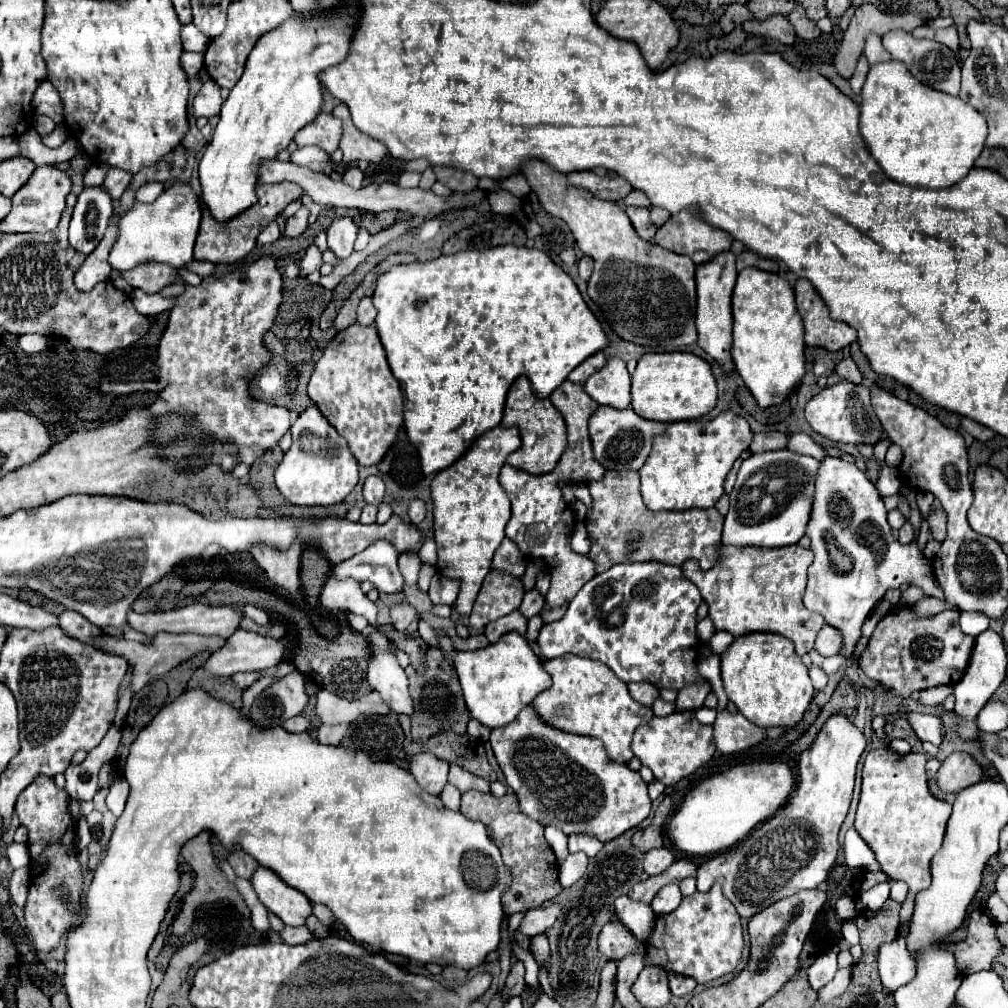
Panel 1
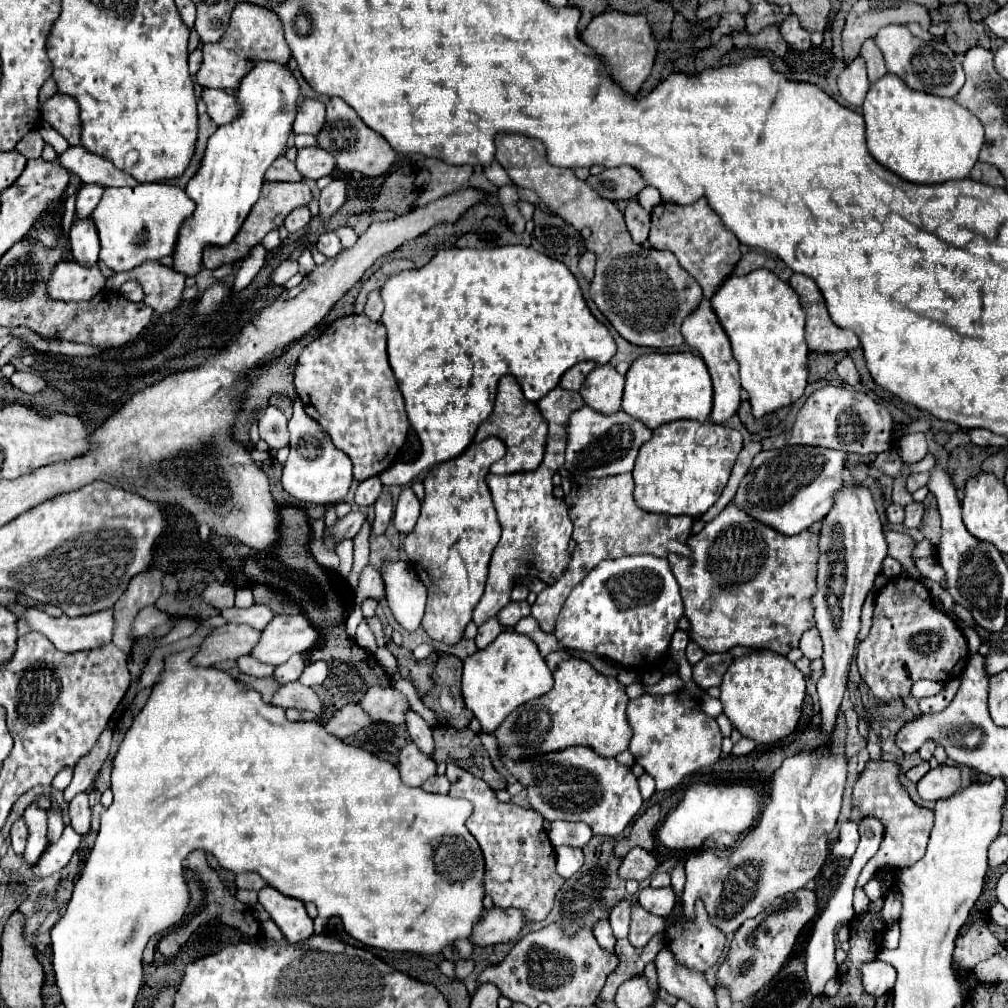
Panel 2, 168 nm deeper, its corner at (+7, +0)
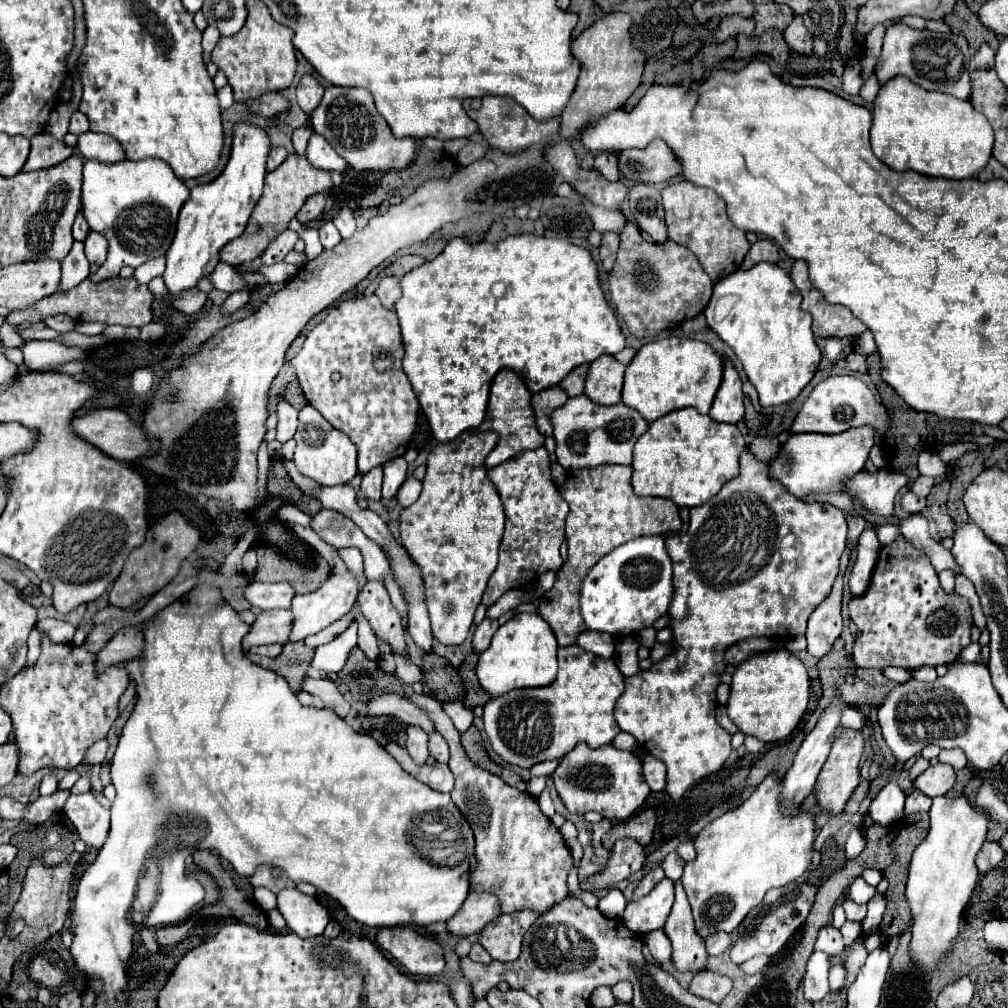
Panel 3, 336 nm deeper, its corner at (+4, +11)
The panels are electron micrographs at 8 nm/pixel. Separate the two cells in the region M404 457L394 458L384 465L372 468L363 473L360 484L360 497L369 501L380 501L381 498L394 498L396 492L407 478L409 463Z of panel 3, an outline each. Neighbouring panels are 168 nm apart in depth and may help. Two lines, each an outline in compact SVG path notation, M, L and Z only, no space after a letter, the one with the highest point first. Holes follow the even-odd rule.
M404 457L394 458L384 465L383 468L383 482L381 486L381 498L394 498L396 497L396 492L404 483L407 478L408 465L409 463L404 460Z
M378 466L363 473L360 484L360 497L369 501L380 501L383 482L383 468Z

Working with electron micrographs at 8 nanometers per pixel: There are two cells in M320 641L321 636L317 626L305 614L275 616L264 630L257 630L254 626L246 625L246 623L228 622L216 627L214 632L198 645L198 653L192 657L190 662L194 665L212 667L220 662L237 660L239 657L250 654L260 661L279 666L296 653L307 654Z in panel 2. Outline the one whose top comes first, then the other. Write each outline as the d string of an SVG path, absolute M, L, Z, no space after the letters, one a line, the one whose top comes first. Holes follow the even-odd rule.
M305 614L278 615L262 630L261 640L250 655L279 666L296 653L307 654L320 641L317 626Z
M224 623L216 627L200 645L198 653L190 662L194 665L212 667L220 662L237 660L251 654L261 640L262 630L246 623Z

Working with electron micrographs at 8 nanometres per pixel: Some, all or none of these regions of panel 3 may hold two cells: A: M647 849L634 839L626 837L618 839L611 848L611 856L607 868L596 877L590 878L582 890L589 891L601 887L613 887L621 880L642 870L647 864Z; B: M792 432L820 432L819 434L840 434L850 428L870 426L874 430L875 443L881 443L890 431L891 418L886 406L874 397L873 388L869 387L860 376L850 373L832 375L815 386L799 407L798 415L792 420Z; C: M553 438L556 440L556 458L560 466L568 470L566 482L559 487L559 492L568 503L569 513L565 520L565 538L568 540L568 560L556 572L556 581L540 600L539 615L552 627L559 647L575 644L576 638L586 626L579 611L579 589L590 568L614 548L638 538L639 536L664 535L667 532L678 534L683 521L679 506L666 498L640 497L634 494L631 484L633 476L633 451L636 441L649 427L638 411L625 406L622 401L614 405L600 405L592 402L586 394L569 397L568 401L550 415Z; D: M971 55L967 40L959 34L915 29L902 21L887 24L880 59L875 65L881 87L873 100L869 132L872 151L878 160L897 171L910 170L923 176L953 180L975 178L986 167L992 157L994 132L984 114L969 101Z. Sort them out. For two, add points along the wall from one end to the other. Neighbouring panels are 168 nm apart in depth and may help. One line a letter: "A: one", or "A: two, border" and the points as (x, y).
A: one
B: one
C: two, border (630, 465), (619, 463), (601, 464), (592, 467), (570, 468), (568, 470)
D: two, border (880, 84), (893, 75), (902, 74), (926, 89), (942, 91), (959, 98), (968, 99)

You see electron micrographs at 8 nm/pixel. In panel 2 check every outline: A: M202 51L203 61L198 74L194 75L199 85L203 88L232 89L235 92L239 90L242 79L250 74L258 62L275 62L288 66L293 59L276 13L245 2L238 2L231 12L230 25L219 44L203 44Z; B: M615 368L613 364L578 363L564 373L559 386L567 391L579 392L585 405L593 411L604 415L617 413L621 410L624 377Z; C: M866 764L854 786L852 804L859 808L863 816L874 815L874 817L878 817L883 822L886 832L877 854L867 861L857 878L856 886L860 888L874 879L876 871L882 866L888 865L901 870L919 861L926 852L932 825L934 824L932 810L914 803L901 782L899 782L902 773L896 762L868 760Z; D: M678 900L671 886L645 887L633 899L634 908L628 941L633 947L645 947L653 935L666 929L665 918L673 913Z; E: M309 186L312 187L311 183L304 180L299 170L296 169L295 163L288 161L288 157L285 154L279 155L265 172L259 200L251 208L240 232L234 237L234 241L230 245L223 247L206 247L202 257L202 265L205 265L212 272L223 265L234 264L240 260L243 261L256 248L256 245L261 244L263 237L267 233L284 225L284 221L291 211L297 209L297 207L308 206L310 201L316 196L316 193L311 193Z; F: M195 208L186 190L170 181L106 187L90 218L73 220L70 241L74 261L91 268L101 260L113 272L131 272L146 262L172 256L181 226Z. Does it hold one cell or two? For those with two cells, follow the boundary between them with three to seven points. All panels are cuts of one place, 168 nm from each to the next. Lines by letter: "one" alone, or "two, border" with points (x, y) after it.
A: one
B: two, border (596, 364), (586, 375), (578, 391)
C: one
D: two, border (635, 898), (645, 910), (664, 918)
E: two, border (303, 180), (283, 180), (264, 182)
F: two, border (90, 217), (98, 236), (99, 259)

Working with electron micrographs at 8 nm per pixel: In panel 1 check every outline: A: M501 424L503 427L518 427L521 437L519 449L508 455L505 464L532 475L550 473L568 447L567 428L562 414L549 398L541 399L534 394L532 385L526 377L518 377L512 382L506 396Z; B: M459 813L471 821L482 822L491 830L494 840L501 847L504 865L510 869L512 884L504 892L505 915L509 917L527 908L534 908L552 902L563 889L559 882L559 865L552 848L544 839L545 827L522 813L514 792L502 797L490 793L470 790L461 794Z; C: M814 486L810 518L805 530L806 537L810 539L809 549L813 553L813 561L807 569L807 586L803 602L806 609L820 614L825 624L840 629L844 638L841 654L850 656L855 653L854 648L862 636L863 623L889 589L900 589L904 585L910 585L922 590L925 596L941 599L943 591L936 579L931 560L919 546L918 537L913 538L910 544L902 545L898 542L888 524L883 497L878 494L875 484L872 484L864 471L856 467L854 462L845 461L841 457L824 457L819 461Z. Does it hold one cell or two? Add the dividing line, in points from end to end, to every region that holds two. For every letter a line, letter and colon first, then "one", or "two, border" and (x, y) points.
A: one
B: one
C: one

